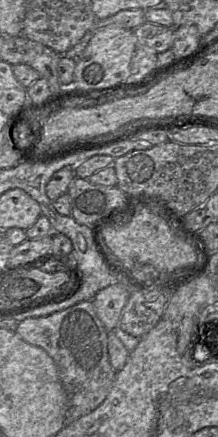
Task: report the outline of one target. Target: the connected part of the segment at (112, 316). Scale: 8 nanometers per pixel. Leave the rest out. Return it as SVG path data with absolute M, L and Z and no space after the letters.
M121 283L100 290L92 299L95 312L108 331L119 326L123 309L129 298L129 288Z

